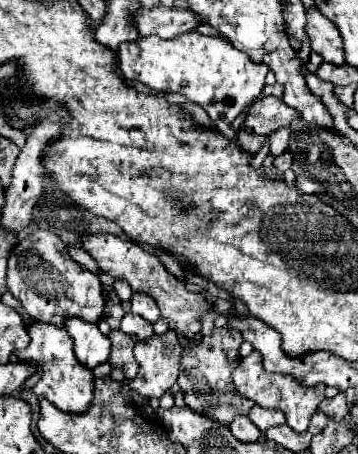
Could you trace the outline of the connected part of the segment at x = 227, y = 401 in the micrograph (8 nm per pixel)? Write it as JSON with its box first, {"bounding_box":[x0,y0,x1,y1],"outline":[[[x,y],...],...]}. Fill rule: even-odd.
{"bounding_box":[177,316,255,424],"outline":[[[213,316],[205,318],[201,336],[203,340],[199,344],[191,344],[189,338],[179,334],[183,354],[181,354],[181,376],[177,382],[181,390],[185,390],[185,404],[189,408],[217,422],[231,424],[235,416],[249,414],[249,410],[255,406],[255,402],[251,402],[249,398],[243,398],[235,390],[231,380],[231,372],[239,364],[239,346],[243,344],[243,336],[239,334],[239,330],[233,330],[233,328],[217,328],[213,324]]]}

